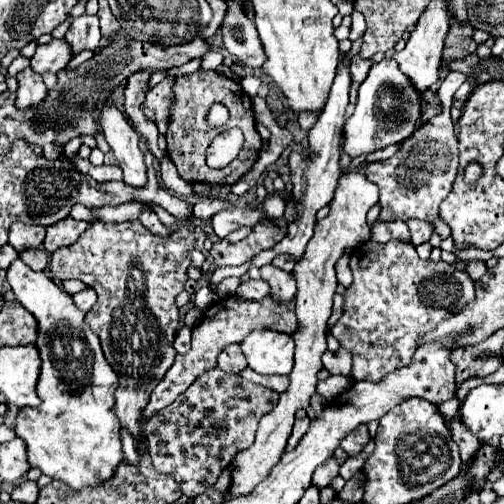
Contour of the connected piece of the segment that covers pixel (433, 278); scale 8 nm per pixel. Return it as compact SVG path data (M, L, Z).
M367 241L357 247L351 255L351 271L353 283L345 291L343 315L337 325L331 329L331 335L341 343L341 347L353 353L353 379L355 381L381 381L385 375L405 367L413 353L415 341L433 331L443 319L449 319L455 311L463 309L467 303L475 299L475 283L469 279L467 273L457 271L449 263L433 263L423 261L417 257L417 251L411 243L389 241L385 245L377 241Z

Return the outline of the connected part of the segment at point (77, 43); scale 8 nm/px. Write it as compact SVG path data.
M81 15L71 21L71 27L65 35L65 39L71 43L73 53L77 55L83 49L97 49L101 31L99 31L99 17L97 15Z

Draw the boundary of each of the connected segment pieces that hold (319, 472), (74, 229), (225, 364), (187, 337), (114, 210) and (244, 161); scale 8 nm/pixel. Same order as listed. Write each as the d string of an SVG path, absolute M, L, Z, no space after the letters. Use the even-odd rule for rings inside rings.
M335 457L327 459L325 463L321 463L321 467L315 469L315 473L313 473L313 483L315 483L319 489L327 487L329 481L339 475L339 467L341 467L339 459L335 459Z
M73 217L61 219L55 225L51 225L47 229L47 237L43 241L43 247L53 253L63 245L73 245L73 241L77 241L77 237L87 229L87 223L83 221L75 221Z
M229 345L229 347L225 347L225 349L221 351L221 355L217 357L217 367L219 367L221 371L225 371L225 373L231 373L231 375L241 373L241 371L247 367L245 355L243 355L241 347L239 347L239 345Z
M181 327L175 341L173 341L173 347L177 353L187 353L189 347L191 347L191 329L189 327Z
M125 203L117 207L99 207L93 209L101 221L133 221L139 217L141 209L147 209L143 203Z
M199 69L197 73L191 75L181 75L177 77L177 85L175 85L175 103L173 103L173 113L171 113L171 123L169 129L165 133L167 137L167 155L169 159L175 163L177 173L181 175L181 179L189 181L189 183L209 183L209 185L233 185L237 183L257 161L263 141L261 135L255 129L255 117L253 117L253 107L251 107L251 99L249 95L241 89L239 83L225 79L221 75L217 75L215 71L203 71ZM213 103L221 103L229 109L229 121L223 127L211 127L207 121L207 113L209 107ZM231 127L239 127L245 135L245 147L241 149L241 153L237 155L237 159L233 159L227 167L223 169L211 169L205 163L205 151L209 147L209 143L215 139L215 135L219 135L221 131L227 131Z

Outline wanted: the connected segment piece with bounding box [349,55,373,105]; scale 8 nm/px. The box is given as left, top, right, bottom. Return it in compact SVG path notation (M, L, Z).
M355 55L351 59L351 67L349 67L349 73L351 73L351 91L349 91L349 97L351 97L351 105L355 105L357 101L357 89L359 85L365 81L369 69L371 69L371 61L369 59L361 59L359 55Z

